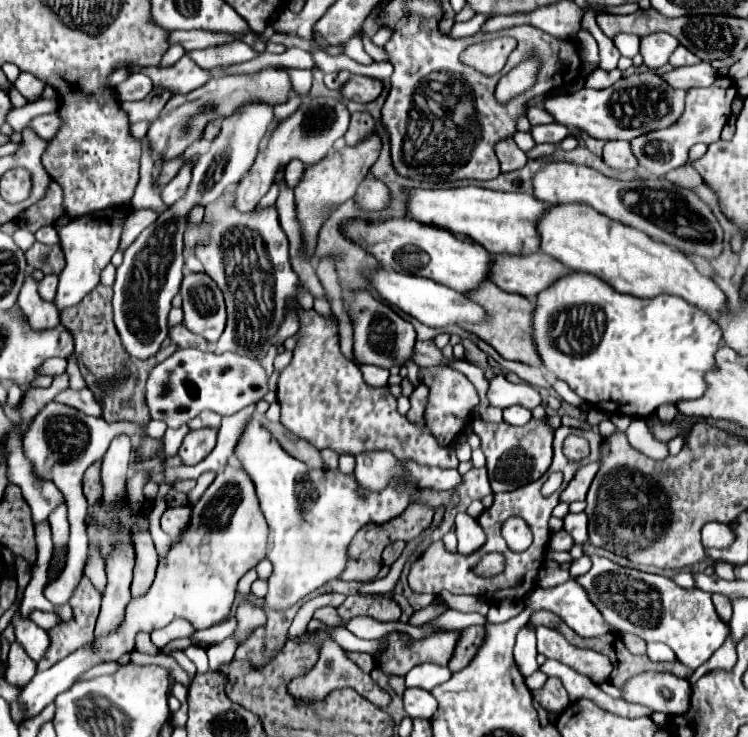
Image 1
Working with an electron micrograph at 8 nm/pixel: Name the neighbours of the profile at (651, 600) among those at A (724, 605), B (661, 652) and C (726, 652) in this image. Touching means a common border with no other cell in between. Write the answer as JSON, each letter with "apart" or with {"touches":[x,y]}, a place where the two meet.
{"A":{"touches":[715,608]},"B":{"touches":[666,644]},"C":{"touches":[713,652]}}

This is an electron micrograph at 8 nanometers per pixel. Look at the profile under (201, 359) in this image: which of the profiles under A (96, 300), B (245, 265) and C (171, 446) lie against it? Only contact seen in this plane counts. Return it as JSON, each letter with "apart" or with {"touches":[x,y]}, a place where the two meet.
{"A":{"touches":[146,401]},"B":{"touches":[235,353]},"C":{"touches":[177,427]}}

